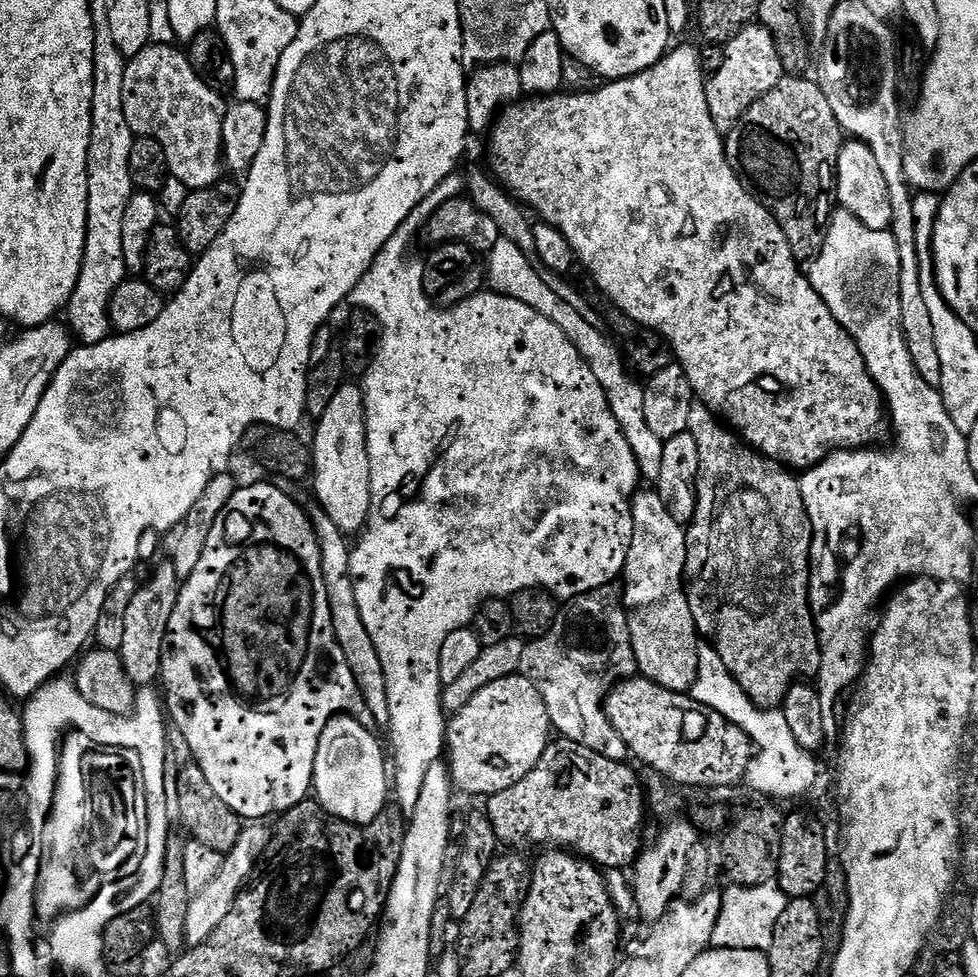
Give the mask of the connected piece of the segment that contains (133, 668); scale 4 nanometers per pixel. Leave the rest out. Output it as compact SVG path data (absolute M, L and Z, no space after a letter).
M170 562L163 563L160 566L158 564L153 569L150 579L136 589L136 594L132 596L124 613L120 662L128 679L138 688L150 686L152 682L154 684L159 677L164 633L167 631L170 615L173 614L179 596L180 577Z

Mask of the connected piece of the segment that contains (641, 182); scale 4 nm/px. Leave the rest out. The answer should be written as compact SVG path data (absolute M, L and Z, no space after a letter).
M673 47L665 56L663 56L657 64L652 68L647 68L645 72L639 72L633 76L626 77L625 80L614 80L604 82L591 92L568 92L567 94L553 94L551 96L538 96L535 98L525 99L523 102L511 103L496 116L490 131L487 133L488 138L488 164L491 175L521 205L533 208L537 212L539 219L543 223L549 224L550 227L556 227L562 235L565 236L566 242L572 247L572 252L575 259L581 264L584 263L584 268L589 272L591 283L594 283L599 288L599 291L607 298L615 307L620 308L633 320L637 326L644 330L656 332L664 340L667 340L671 349L672 355L678 363L684 367L686 378L690 382L695 399L706 405L713 414L721 421L727 422L734 429L737 436L748 445L749 448L756 449L762 456L767 456L768 459L776 461L778 464L783 464L789 470L807 470L813 468L815 464L821 464L828 457L830 452L838 452L841 450L851 450L854 448L866 448L877 443L876 440L880 436L880 427L885 427L886 412L882 407L882 397L880 388L872 381L872 375L868 372L866 362L862 358L862 354L858 350L858 346L846 329L830 314L830 310L826 306L826 302L822 302L822 298L818 294L818 290L812 288L812 284L808 281L807 275L802 271L801 265L792 257L790 250L790 242L786 238L786 234L782 234L782 226L778 226L778 222L772 216L771 212L756 199L755 195L746 187L743 180L740 179L735 168L732 167L726 155L726 140L722 135L721 129L716 127L714 118L710 114L710 106L706 102L706 73L700 69L700 54L694 47L692 48L676 48Z

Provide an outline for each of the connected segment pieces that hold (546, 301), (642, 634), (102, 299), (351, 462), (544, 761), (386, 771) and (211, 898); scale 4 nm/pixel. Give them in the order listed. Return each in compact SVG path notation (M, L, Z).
M503 238L494 242L492 249L486 253L486 260L488 260L486 284L491 291L500 296L514 298L518 302L526 302L526 306L530 306L530 310L538 310L538 314L550 318L550 322L554 322L554 326L558 326L558 330L562 330L562 334L566 334L566 338L570 338L570 342L574 342L578 354L582 354L582 358L590 366L596 383L602 386L610 410L614 414L614 418L618 418L618 426L626 434L626 442L630 442L630 450L634 454L637 466L640 467L641 477L645 481L657 481L662 467L664 441L658 438L658 434L654 434L654 430L650 430L646 426L644 390L639 383L636 385L628 377L627 370L629 371L629 369L626 367L621 349L615 348L611 344L613 341L603 331L590 326L590 323L586 322L573 306L562 302L557 294L554 294L547 286L541 269L526 254L522 254L514 242Z
M655 490L637 491L632 497L632 541L628 557L624 563L622 573L622 603L624 611L628 613L630 638L636 655L636 666L639 675L646 680L652 680L671 692L687 693L696 680L698 674L698 633L696 623L690 614L688 595L684 592L684 567L686 566L686 550L688 537L685 525L678 524L671 517L662 502L662 498Z
M107 27L96 28L93 52L92 133L88 146L88 225L80 272L68 302L66 317L81 345L108 339L108 302L126 279L122 254L122 214L132 197L134 185L130 158L134 155L134 133L126 122L122 102L122 82L126 58L114 46Z
M348 382L330 398L326 414L315 421L316 437L310 440L312 467L310 485L316 491L316 500L325 512L327 523L333 524L339 532L359 534L363 532L372 509L370 490L370 460L366 442L366 418L364 417L364 394Z
M553 739L546 746L538 766L534 766L534 770L530 770L522 782L514 782L510 790L502 790L487 797L486 811L490 826L494 826L497 841L501 845L520 844L525 840L528 844L559 846L601 869L635 865L642 851L640 823L646 813L646 796L642 791L642 780L628 766L627 763L611 760L597 752L587 751L573 740Z
M341 714L322 730L314 758L312 787L315 799L329 816L359 826L374 822L389 803L390 768L386 763L385 749L383 752L376 741L377 733L357 720L355 715Z
M252 822L241 831L236 845L224 856L222 870L214 874L212 881L204 887L201 892L195 893L189 899L186 910L186 920L184 922L183 943L188 946L195 946L208 940L210 934L230 914L232 904L236 900L236 895L249 883L252 869L256 867L259 859L264 854L264 849L268 846L270 839L269 829L260 822Z

